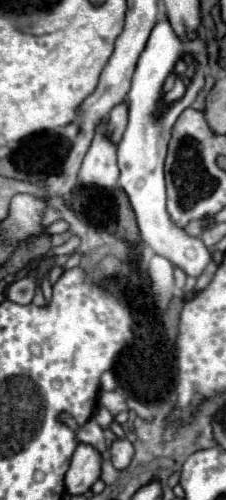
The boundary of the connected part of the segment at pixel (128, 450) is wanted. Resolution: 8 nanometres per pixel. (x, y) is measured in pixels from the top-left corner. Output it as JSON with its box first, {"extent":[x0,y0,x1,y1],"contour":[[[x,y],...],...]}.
{"extent":[109,438,133,470],"contour":[[[127,438],[125,440],[115,440],[113,446],[109,448],[109,452],[111,452],[113,466],[119,468],[119,470],[123,470],[123,468],[129,466],[129,462],[133,458],[133,444]]]}

